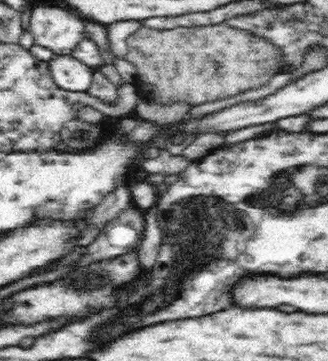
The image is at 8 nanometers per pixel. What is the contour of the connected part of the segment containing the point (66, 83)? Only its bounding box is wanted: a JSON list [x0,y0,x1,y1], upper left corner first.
[48,54,95,93]

